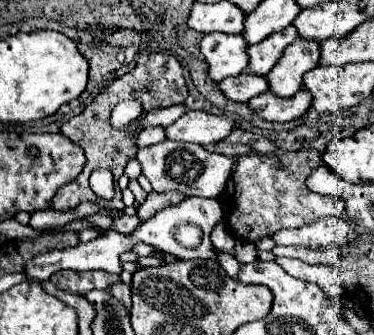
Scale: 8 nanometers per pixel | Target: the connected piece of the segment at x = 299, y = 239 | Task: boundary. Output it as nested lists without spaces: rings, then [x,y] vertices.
[[[322,217],[298,229],[280,229],[274,233],[276,245],[304,245],[304,247],[342,247],[348,243],[350,225],[346,219]]]

